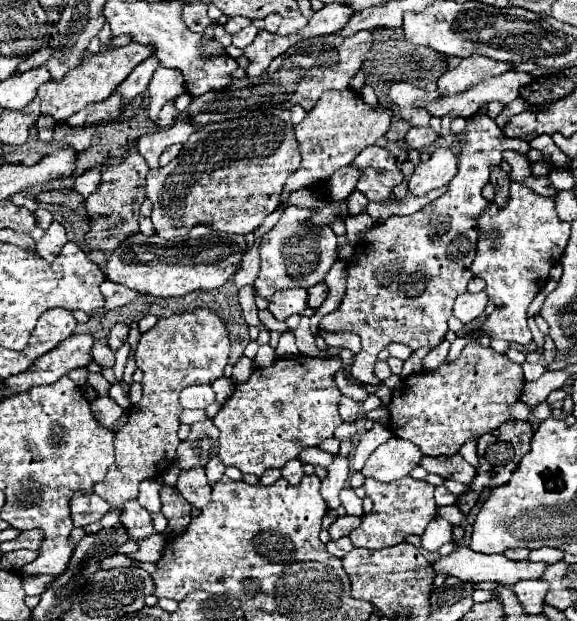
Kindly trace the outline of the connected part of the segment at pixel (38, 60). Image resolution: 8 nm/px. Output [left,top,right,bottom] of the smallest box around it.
[17,47,53,73]

